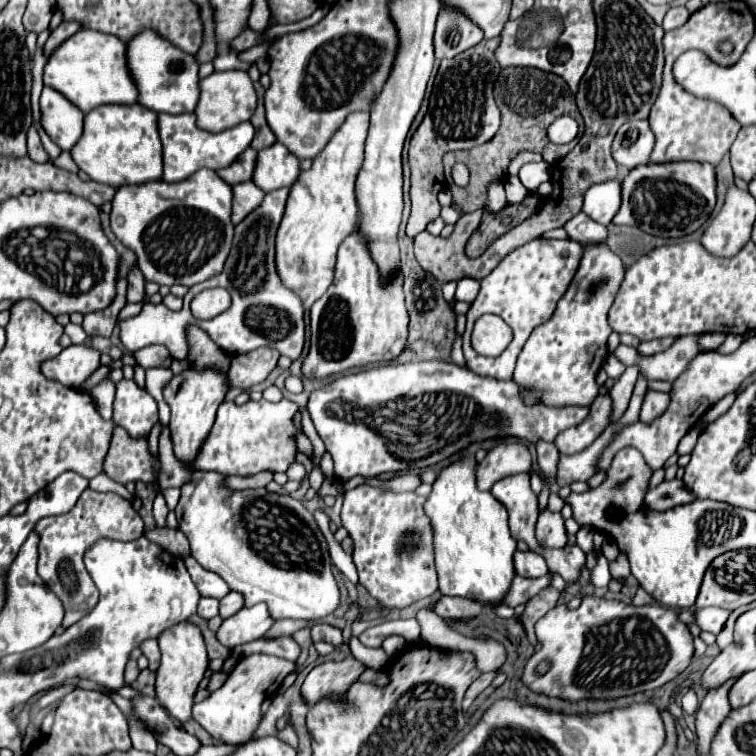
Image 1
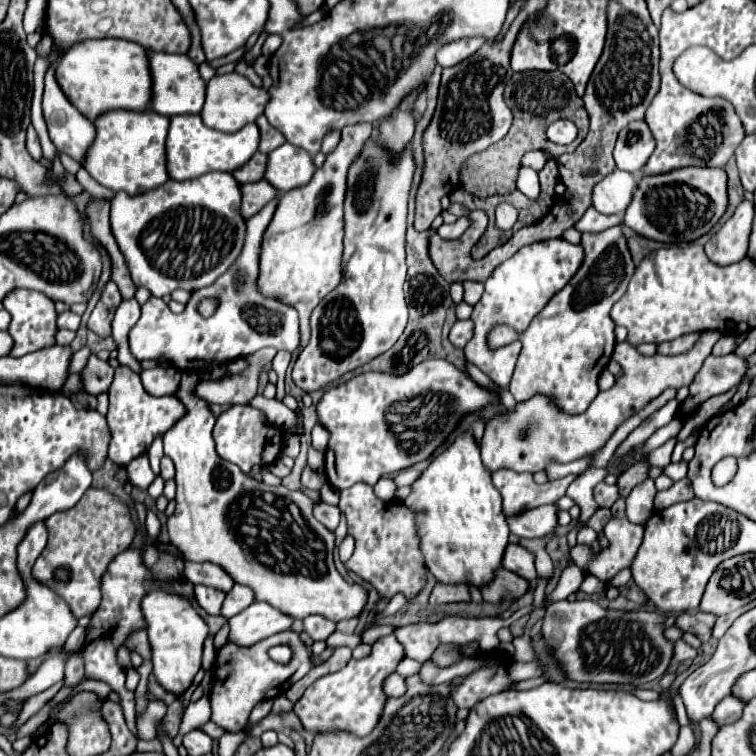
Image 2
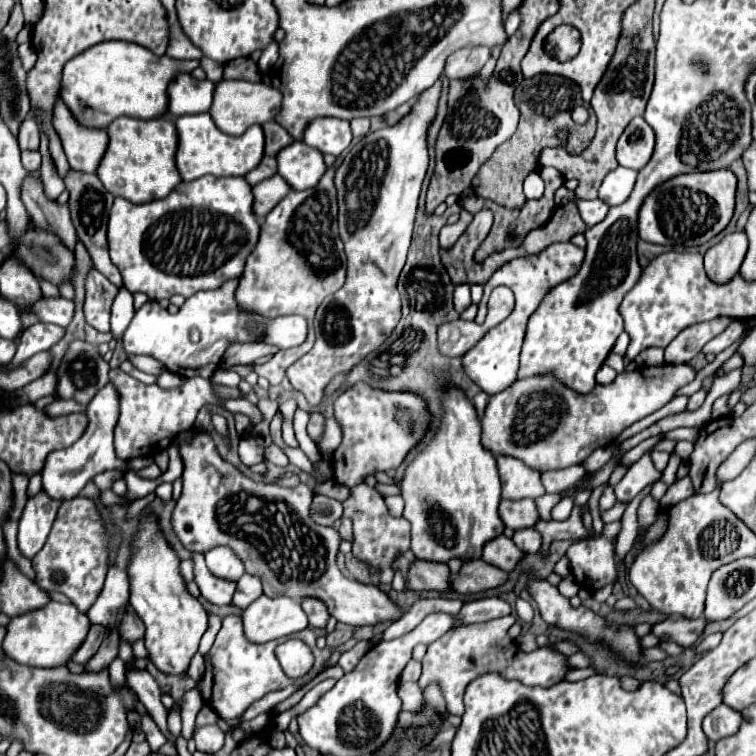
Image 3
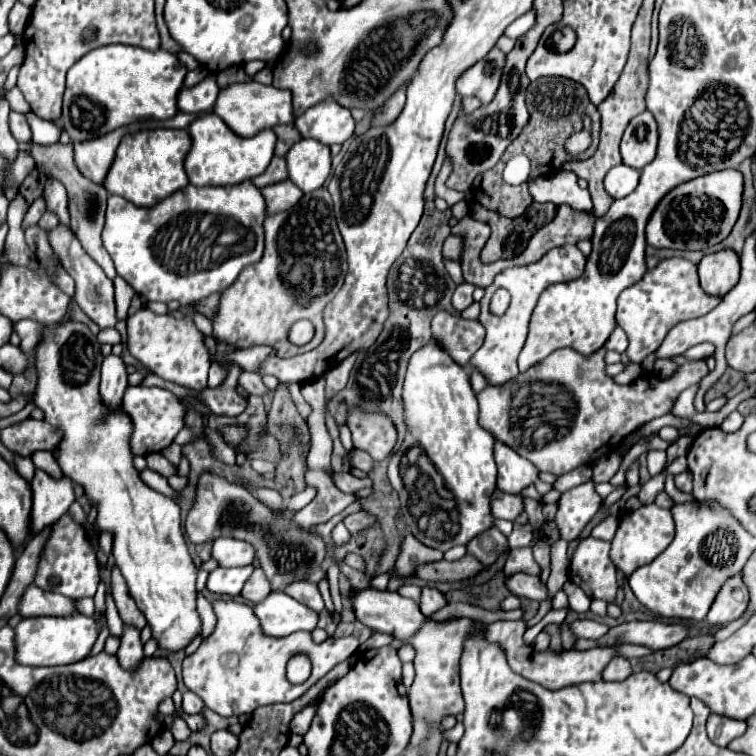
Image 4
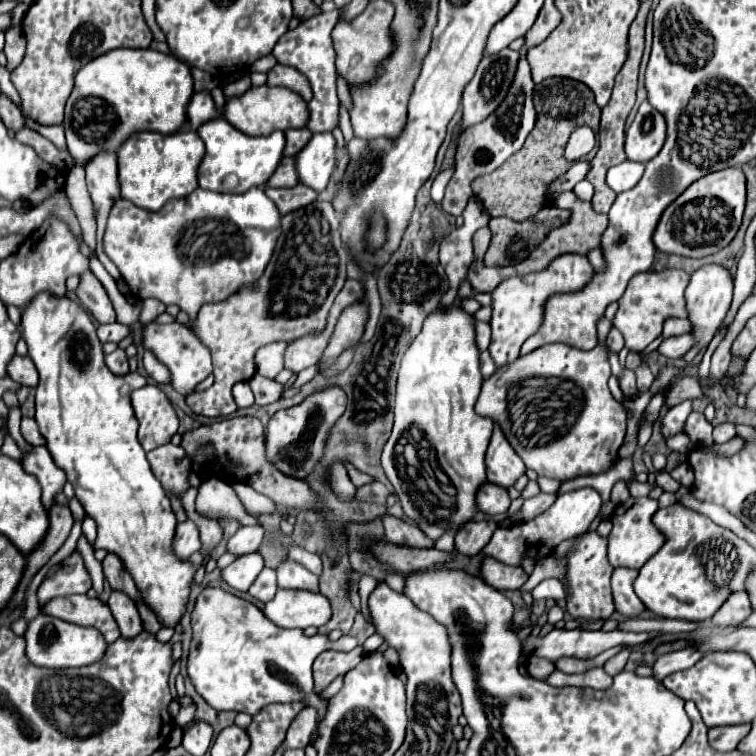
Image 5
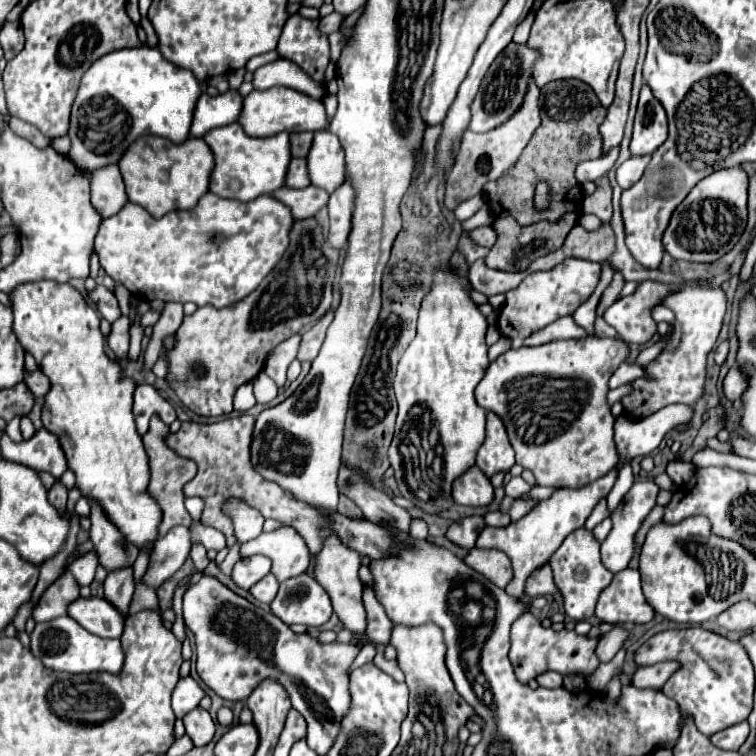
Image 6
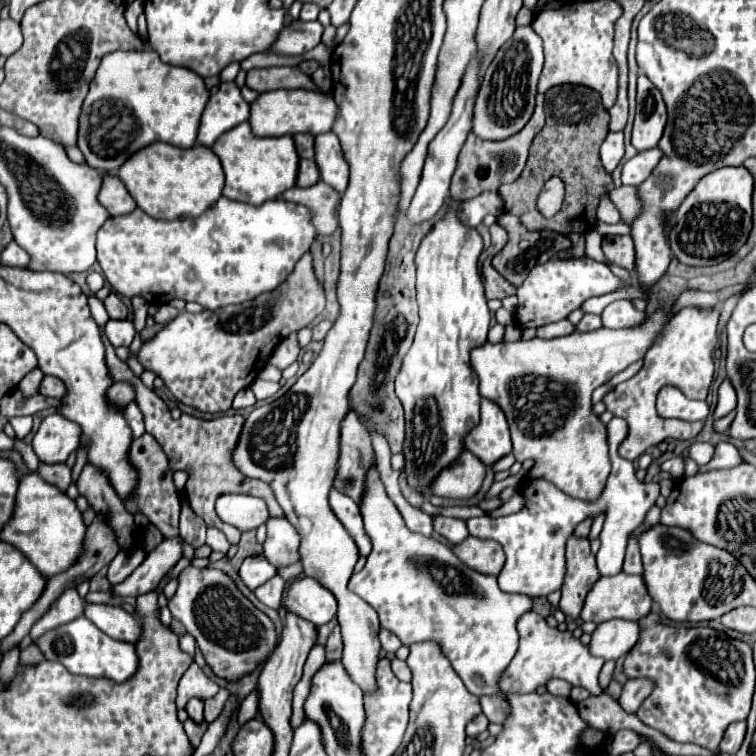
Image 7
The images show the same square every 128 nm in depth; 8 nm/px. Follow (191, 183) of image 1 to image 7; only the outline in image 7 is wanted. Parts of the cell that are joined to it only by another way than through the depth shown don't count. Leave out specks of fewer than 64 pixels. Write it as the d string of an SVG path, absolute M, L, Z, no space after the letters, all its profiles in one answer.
M222 196L196 218L154 220L140 208L128 216L110 216L98 232L96 252L98 264L116 294L142 296L154 306L182 298L216 310L276 288L300 256L310 250L314 238L310 212L300 204L280 198L252 208Z

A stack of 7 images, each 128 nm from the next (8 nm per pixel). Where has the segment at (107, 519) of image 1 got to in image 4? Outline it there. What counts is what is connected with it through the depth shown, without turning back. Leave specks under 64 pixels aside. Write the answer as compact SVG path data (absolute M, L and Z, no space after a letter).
M66 512L50 528L50 536L44 544L42 554L40 554L34 584L42 590L58 592L58 594L64 594L68 598L78 600L78 598L86 598L86 596L92 598L96 594L98 582L100 582L98 560L96 560L96 552L92 550L90 538L86 536L86 530L78 522L74 522L72 514Z

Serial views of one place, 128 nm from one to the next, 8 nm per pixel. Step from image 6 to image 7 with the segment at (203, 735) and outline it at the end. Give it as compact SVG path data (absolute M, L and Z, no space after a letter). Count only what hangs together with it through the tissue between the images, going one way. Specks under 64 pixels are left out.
M192 698L186 706L186 712L190 716L190 720L194 720L196 724L202 724L204 722L204 702L198 700L198 698Z

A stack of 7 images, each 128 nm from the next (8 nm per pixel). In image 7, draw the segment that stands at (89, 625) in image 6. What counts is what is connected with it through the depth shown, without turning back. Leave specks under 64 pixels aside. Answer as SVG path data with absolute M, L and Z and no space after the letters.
M86 604L84 616L94 622L104 634L122 642L136 642L142 634L142 626L138 624L138 620L122 606Z

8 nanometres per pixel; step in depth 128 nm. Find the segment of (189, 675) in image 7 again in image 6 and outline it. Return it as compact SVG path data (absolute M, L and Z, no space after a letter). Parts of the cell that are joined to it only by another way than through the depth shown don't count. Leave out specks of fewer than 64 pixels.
M190 676L182 678L172 694L172 710L176 714L176 718L184 718L186 712L190 712L192 708L198 706L198 702L204 698L204 690L200 688L200 684L196 680L192 680Z

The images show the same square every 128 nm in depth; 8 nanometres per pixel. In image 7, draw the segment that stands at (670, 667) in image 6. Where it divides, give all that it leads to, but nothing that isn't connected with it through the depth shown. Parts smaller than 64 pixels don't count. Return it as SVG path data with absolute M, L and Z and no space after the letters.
M630 678L630 680L624 684L624 690L622 690L620 698L618 698L620 706L622 706L626 712L634 714L634 712L640 708L642 700L652 694L652 688L654 688L654 686L656 686L654 680L648 680L648 678Z

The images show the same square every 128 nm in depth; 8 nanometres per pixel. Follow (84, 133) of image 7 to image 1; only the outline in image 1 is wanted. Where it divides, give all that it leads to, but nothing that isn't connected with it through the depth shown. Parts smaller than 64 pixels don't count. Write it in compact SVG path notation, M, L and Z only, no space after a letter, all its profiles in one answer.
M90 28L78 30L48 56L44 86L64 94L84 114L102 104L134 104L138 98L138 90L126 68L126 44L118 36L100 34Z

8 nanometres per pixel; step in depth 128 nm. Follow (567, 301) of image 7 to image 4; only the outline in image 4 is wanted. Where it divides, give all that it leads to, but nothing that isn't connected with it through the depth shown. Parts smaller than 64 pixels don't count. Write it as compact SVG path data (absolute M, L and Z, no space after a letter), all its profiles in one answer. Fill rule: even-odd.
M560 246L560 248L552 248L550 252L546 252L546 256L534 264L528 266L516 266L516 268L506 268L502 270L494 282L486 288L484 298L480 300L482 304L482 312L478 316L478 322L486 328L486 338L484 344L478 348L478 352L472 356L470 366L480 372L490 386L500 386L506 384L508 380L514 380L518 372L518 354L526 342L526 334L528 334L528 322L532 316L532 310L540 298L540 294L550 286L550 284L558 284L558 282L570 282L578 276L582 276L584 272L584 264L586 264L586 256L576 248L576 246ZM498 288L506 288L512 294L512 302L510 308L504 316L494 316L490 314L490 294L494 294Z

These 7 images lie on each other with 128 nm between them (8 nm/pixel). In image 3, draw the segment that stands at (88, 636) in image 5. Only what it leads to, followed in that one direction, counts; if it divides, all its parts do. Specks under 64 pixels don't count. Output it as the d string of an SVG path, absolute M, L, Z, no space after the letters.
M50 602L38 610L20 614L18 618L10 618L4 636L4 654L20 664L40 666L40 668L54 668L66 664L78 646L84 642L88 634L90 622L86 614L78 612L72 604Z

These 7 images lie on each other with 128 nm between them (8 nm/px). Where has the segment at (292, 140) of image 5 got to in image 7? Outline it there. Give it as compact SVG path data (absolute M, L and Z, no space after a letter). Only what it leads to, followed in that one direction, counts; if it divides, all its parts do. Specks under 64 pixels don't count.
M294 134L294 144L298 156L304 158L314 158L314 136L312 134Z

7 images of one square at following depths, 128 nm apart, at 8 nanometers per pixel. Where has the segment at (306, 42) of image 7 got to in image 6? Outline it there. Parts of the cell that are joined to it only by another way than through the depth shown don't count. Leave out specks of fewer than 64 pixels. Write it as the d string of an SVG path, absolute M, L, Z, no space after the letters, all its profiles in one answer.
M332 12L330 16L326 16L326 18L320 18L320 30L322 30L324 34L338 32L344 20L346 20L346 16L340 16L338 12Z

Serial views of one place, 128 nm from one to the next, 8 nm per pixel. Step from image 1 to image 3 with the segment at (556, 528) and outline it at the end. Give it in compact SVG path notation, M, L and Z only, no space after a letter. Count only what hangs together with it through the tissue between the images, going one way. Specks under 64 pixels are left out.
M502 500L500 502L500 518L512 530L534 528L540 520L538 508L532 500Z

